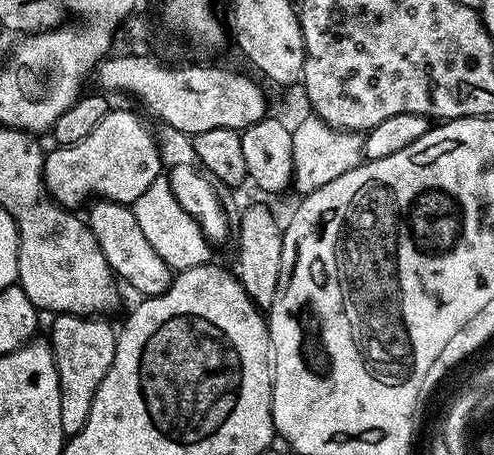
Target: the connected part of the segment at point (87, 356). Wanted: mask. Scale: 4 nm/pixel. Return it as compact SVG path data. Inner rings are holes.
M61 313L54 318L51 325L49 344L53 351L53 359L57 363L57 379L61 387L61 431L64 438L80 433L85 427L85 419L89 419L89 407L93 407L93 399L97 387L101 387L101 379L109 371L115 354L116 326L110 325L107 319L99 315L80 315L77 313Z

